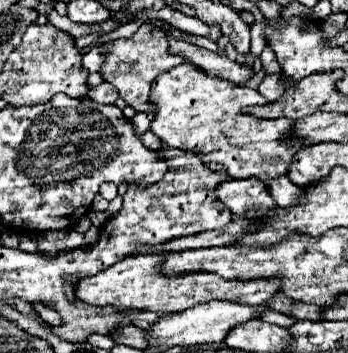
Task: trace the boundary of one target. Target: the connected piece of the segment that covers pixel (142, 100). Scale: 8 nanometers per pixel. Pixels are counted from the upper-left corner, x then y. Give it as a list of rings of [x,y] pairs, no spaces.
[[[142,24],[134,36],[122,38],[122,40],[112,40],[106,44],[106,60],[100,68],[100,74],[106,78],[106,82],[110,82],[120,92],[120,98],[128,106],[132,106],[138,112],[156,112],[156,106],[152,106],[152,102],[150,102],[150,88],[152,88],[154,78],[158,78],[160,72],[164,74],[170,68],[184,64],[184,62],[188,62],[188,60],[168,54],[166,30],[160,30],[150,24]]]

